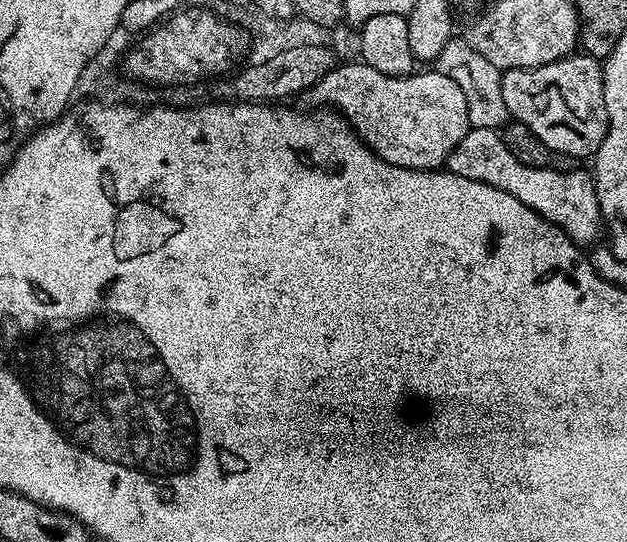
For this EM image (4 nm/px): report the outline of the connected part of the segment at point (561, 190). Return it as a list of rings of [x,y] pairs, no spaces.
[[[471,127],[457,141],[457,149],[449,153],[446,170],[457,177],[469,177],[469,181],[481,181],[493,185],[493,189],[505,189],[513,193],[521,205],[529,205],[541,217],[555,223],[574,243],[594,244],[599,234],[604,234],[603,214],[597,201],[595,180],[583,171],[558,171],[555,165],[532,167],[517,160],[505,147],[502,134],[494,127]]]

